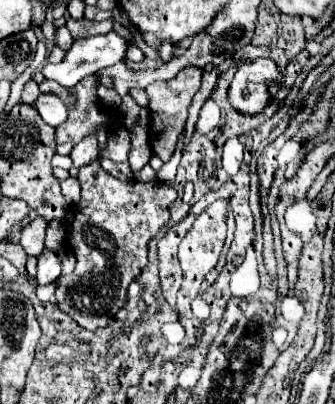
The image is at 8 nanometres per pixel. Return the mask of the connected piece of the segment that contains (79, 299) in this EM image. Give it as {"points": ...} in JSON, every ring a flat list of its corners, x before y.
{"points":[[92,162,88,166,80,168,78,182,82,188,80,202,72,204,64,218,66,226,66,244,70,242,70,250,76,256,76,268,68,276,56,278,56,306,72,316,82,328,86,330,98,330,108,326,108,322,116,316,116,312,126,304,126,288,130,282,142,272,142,268,148,264,148,242,150,238,168,222,170,218,170,204,178,198,176,190,160,180,152,182,122,182,114,178,112,174,104,172,98,162]]}

